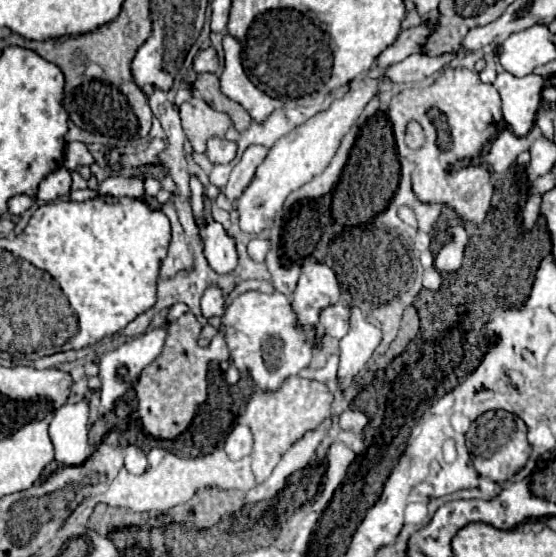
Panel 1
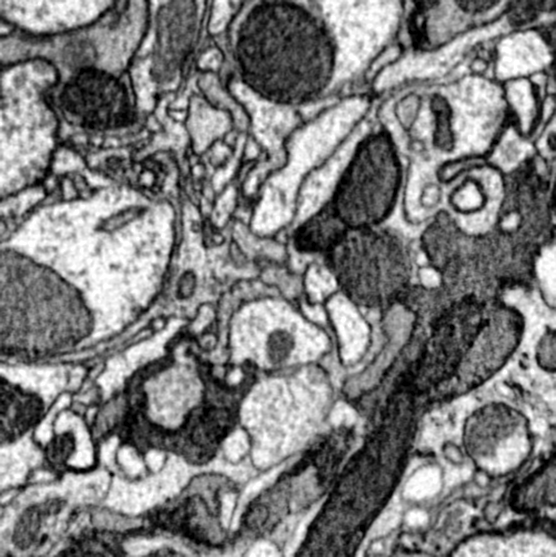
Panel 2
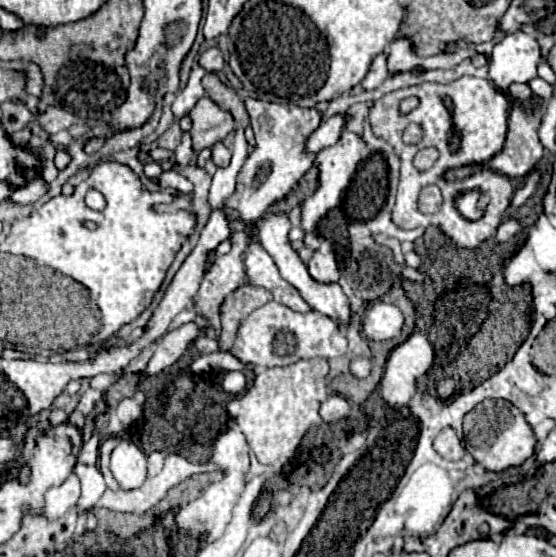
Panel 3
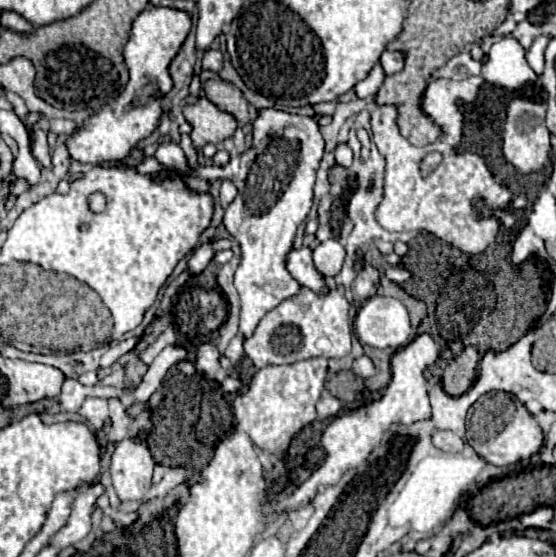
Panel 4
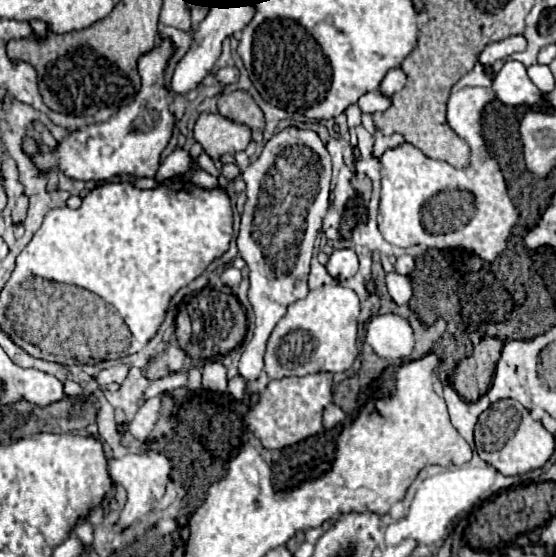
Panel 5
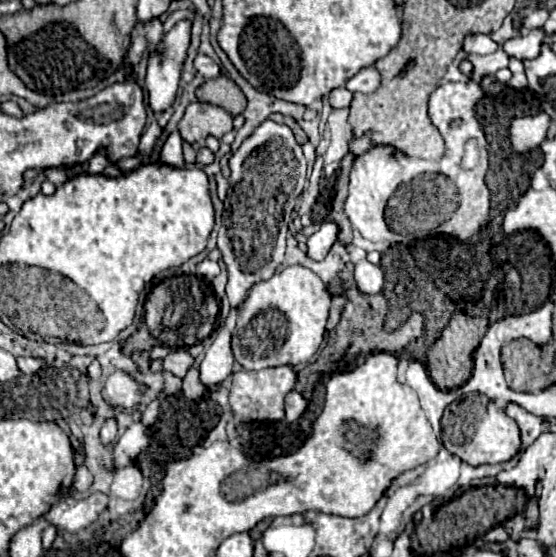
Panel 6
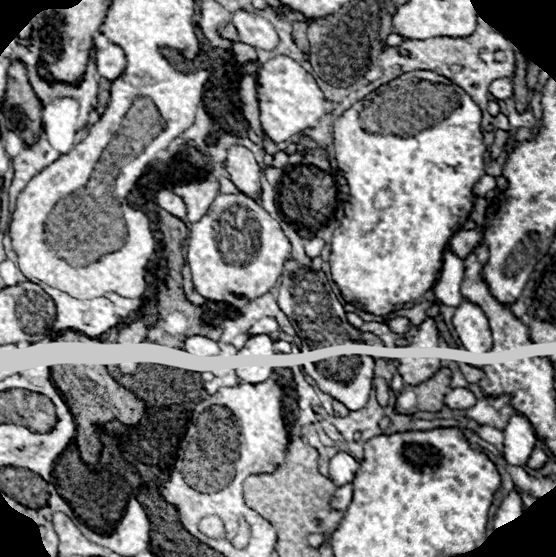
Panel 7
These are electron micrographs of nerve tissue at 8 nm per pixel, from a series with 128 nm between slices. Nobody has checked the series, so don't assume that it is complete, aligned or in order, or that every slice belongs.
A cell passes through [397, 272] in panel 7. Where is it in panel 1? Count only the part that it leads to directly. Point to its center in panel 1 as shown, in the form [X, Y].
[107, 253]

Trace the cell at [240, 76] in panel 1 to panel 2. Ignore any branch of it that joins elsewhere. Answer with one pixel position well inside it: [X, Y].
[271, 122]

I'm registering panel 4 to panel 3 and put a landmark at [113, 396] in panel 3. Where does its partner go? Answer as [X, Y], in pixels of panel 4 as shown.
[116, 399]

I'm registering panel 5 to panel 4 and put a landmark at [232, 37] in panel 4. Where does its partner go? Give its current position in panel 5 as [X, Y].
[243, 50]

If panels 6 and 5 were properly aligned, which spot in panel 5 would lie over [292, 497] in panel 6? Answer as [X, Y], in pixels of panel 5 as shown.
[327, 506]

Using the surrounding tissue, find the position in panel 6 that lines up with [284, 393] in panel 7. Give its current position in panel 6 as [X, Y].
[329, 193]

